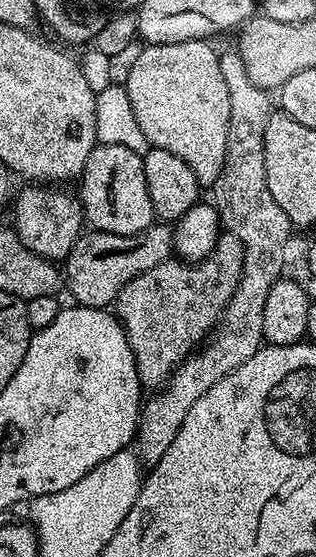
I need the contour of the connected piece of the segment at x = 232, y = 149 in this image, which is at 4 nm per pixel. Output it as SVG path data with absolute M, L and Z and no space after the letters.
M223 50L218 60L220 73L224 73L224 81L228 85L230 112L224 169L220 169L220 177L216 177L212 188L212 206L218 211L225 234L240 237L240 245L244 245L242 283L236 285L236 293L228 301L218 326L206 342L183 363L179 363L161 390L151 394L154 396L147 403L145 400L141 404L136 454L147 468L157 465L160 457L168 453L168 445L172 445L176 433L180 433L180 425L184 425L188 409L192 409L192 405L196 405L196 401L200 401L200 397L204 397L204 393L208 393L216 381L224 381L228 373L240 369L248 357L263 347L264 304L268 302L272 285L283 274L282 250L292 232L288 213L276 205L268 189L268 173L264 165L264 129L270 120L272 108L266 96L269 95L267 88L258 87L250 80L248 69L244 69L244 61L238 56L237 50Z

